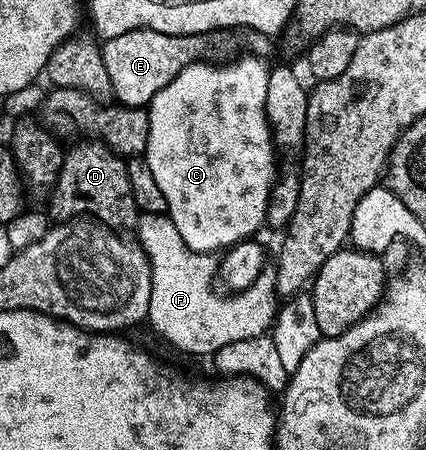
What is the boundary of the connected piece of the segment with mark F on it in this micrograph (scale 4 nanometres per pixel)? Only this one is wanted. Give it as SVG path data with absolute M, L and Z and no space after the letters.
M140 213L134 233L148 256L152 276L147 322L178 350L210 357L224 345L271 330L278 308L275 272L264 271L248 289L219 297L212 290L218 281L217 258L186 247L167 213Z

